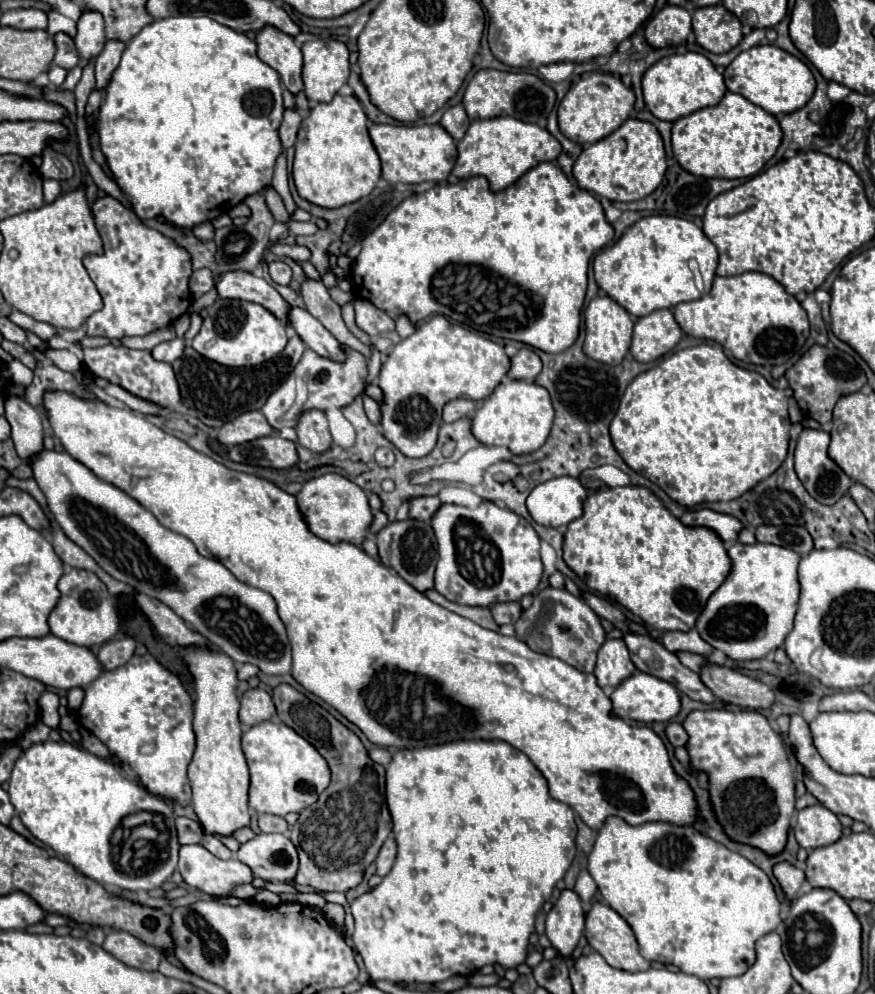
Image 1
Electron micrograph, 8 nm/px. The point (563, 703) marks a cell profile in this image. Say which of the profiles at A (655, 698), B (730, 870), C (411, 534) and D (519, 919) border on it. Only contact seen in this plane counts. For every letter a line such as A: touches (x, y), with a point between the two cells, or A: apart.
A: touches (620, 717)
B: touches (641, 823)
C: touches (401, 577)
D: touches (509, 745)

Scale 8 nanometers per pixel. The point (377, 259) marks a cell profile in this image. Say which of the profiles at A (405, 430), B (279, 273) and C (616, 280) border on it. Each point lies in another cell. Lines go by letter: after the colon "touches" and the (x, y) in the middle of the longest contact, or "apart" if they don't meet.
A: touches (454, 323)
B: apart
C: touches (600, 249)

